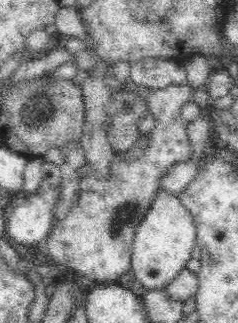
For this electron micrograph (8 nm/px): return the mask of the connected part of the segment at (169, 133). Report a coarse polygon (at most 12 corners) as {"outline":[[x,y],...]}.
{"outline":[[186,85],[134,93],[154,128],[142,156],[114,150],[42,245],[51,264],[110,283],[160,181],[195,154]]}

